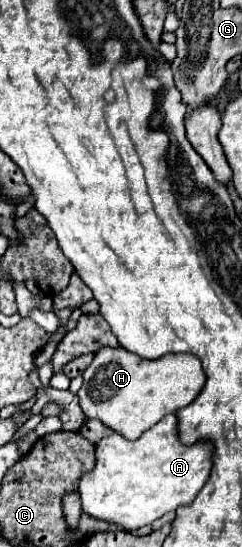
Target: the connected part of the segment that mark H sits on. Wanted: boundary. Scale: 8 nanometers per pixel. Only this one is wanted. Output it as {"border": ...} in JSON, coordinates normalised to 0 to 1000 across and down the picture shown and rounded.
{"border":[[[426,634],[343,682],[326,740],[360,766],[409,766],[450,784],[558,806],[682,759],[773,744],[839,711],[847,682],[831,660],[781,645],[674,649],[657,656],[583,656],[508,634]]]}

